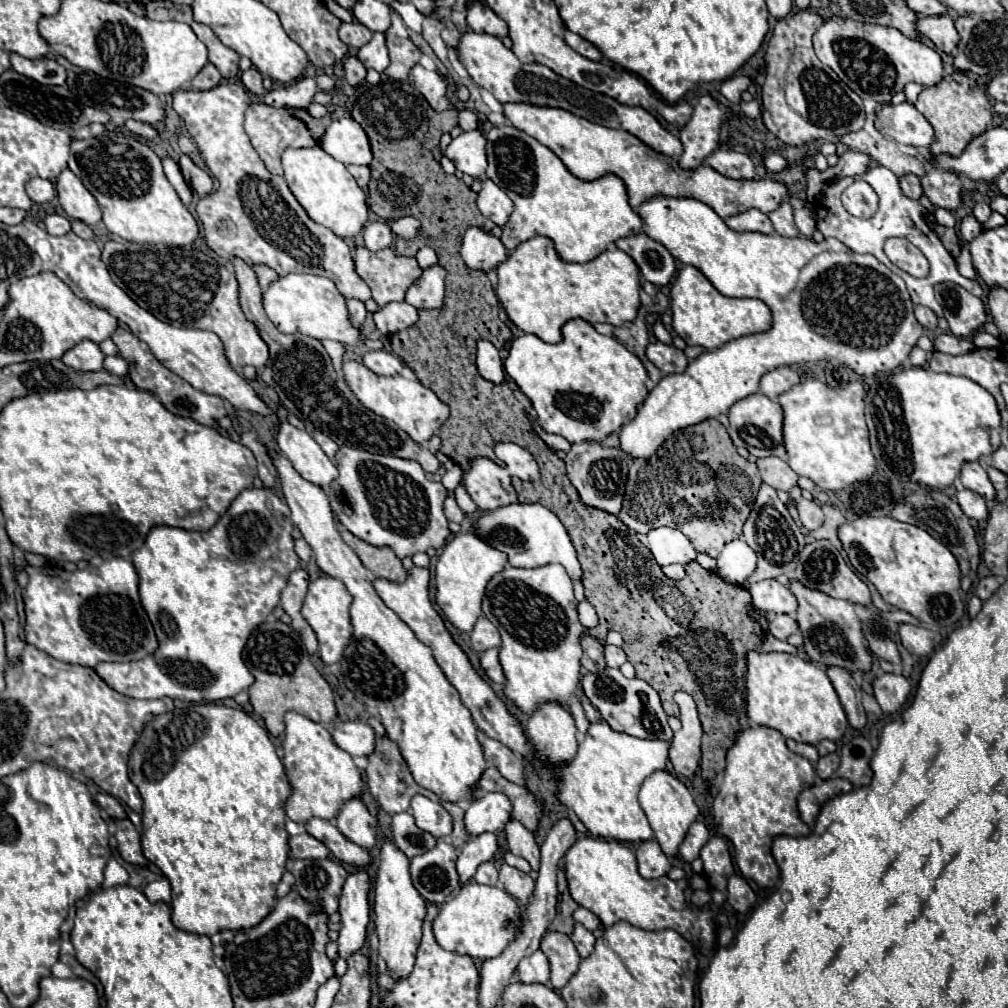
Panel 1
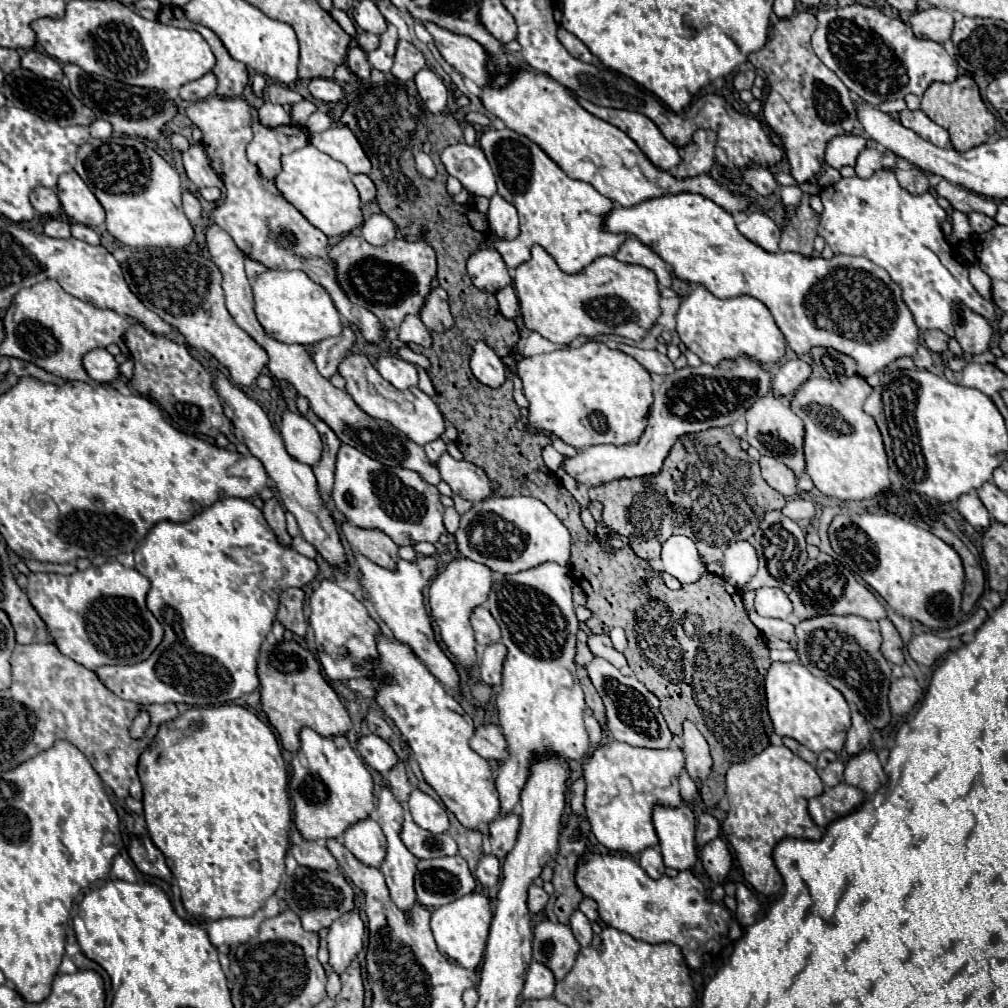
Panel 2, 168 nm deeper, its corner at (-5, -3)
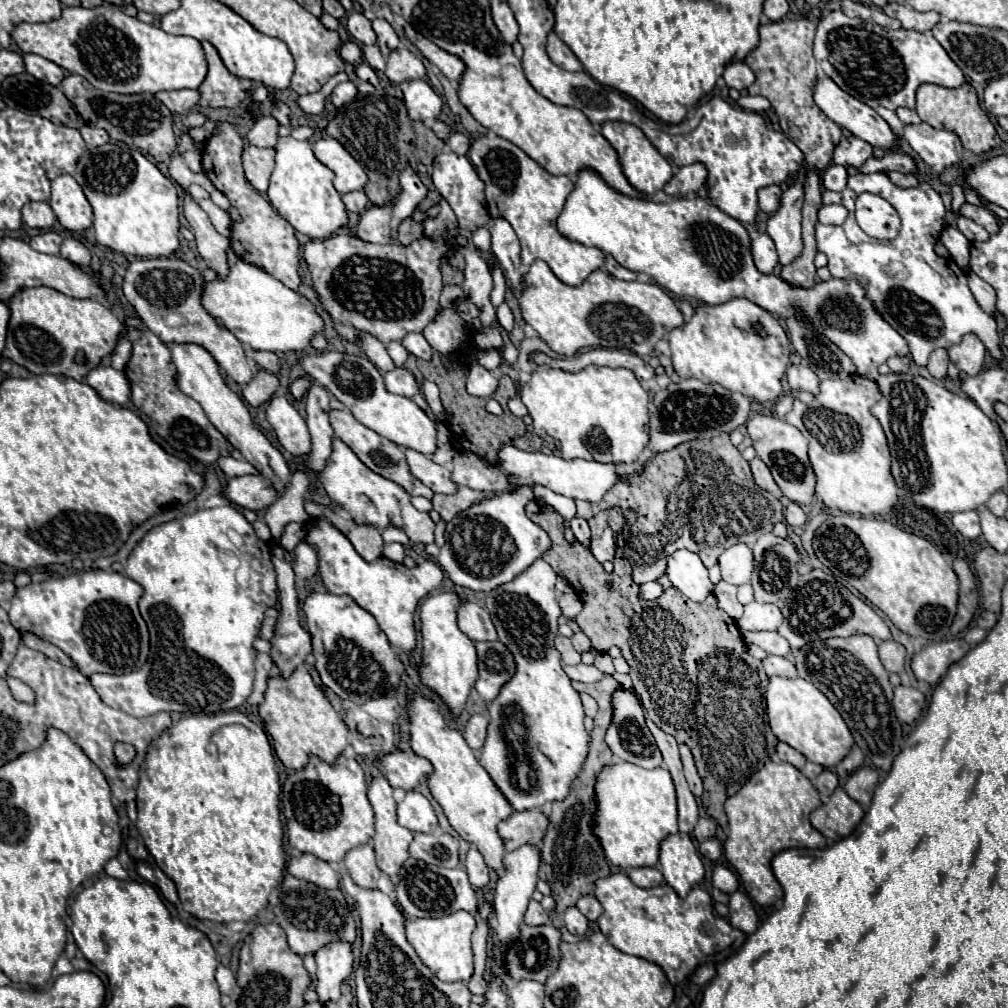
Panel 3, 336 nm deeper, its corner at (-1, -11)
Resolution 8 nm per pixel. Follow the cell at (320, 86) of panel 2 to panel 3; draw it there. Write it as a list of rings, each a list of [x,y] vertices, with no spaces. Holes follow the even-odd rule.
[[[349,80],[349,82],[339,84],[339,86],[331,92],[331,102],[333,102],[333,106],[339,108],[339,106],[351,102],[351,100],[355,98],[355,94],[357,94],[357,88],[355,88],[355,84]]]

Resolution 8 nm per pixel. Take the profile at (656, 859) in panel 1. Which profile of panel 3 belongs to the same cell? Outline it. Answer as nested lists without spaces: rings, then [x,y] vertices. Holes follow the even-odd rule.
[[[641,866],[641,868],[631,868],[629,878],[641,886],[641,888],[655,888],[663,882],[663,874],[655,866]]]

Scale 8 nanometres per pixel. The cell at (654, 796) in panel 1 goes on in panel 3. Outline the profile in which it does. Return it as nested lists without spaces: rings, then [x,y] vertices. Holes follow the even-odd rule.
[[[671,834],[661,842],[659,870],[669,886],[685,898],[687,892],[705,876],[703,862],[697,858],[697,848],[687,834]]]

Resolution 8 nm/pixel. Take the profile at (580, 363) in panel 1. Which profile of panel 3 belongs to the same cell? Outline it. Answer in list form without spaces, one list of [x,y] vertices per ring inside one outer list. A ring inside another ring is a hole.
[[[543,366],[521,386],[519,398],[533,418],[533,432],[559,442],[563,458],[631,464],[649,442],[649,394],[627,368],[587,366],[579,372],[563,372]]]

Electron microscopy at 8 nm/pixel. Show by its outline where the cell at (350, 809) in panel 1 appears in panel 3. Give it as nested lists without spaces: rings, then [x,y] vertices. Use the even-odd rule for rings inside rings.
[[[361,844],[359,848],[353,848],[343,858],[351,878],[355,884],[363,888],[377,888],[377,880],[381,876],[381,870],[375,864],[375,852],[369,844]]]

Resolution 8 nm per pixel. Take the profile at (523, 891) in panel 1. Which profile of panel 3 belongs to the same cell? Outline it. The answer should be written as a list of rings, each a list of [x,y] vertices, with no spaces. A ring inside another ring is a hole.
[[[531,900],[529,908],[525,912],[525,924],[539,926],[539,924],[547,924],[547,922],[549,922],[549,912],[537,900]]]

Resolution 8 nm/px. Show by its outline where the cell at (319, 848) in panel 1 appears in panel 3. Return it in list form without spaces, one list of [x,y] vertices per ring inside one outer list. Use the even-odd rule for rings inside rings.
[[[311,854],[291,856],[287,862],[287,872],[301,880],[307,880],[315,886],[321,886],[321,888],[339,886],[339,874],[331,868],[331,864],[325,860],[319,860],[317,856],[311,856]]]

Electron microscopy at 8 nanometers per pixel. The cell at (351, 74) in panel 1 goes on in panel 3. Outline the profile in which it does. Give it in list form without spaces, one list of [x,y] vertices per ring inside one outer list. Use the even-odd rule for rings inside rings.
[[[345,42],[339,52],[341,52],[341,58],[343,58],[347,64],[351,64],[351,66],[357,66],[357,64],[363,62],[363,58],[361,58],[361,48],[359,48],[355,42]]]

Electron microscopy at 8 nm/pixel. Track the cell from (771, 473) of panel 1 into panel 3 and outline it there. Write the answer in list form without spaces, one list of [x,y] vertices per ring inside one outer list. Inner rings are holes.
[[[753,458],[749,464],[751,464],[751,472],[755,476],[757,486],[763,488],[763,490],[767,490],[767,492],[771,492],[771,494],[779,494],[779,486],[775,484],[775,480],[773,480],[771,470],[767,468],[767,464],[763,464],[761,458]]]

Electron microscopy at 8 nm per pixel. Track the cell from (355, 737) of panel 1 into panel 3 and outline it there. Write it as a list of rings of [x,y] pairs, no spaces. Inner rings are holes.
[[[403,750],[377,758],[373,766],[379,768],[379,772],[393,788],[405,790],[413,790],[421,782],[421,778],[425,778],[433,770],[433,766],[425,758]]]

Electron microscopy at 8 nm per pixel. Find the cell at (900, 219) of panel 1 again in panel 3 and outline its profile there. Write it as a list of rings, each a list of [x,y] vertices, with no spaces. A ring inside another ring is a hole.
[[[855,174],[849,176],[843,192],[823,192],[823,204],[841,204],[849,210],[847,220],[841,226],[817,224],[817,250],[829,260],[831,276],[849,278],[855,276],[867,290],[867,298],[883,318],[909,342],[913,362],[925,366],[929,354],[935,348],[949,348],[951,342],[959,342],[963,334],[977,334],[993,358],[1001,360],[1001,336],[997,332],[995,318],[985,314],[967,288],[967,276],[963,270],[947,258],[935,254],[933,246],[945,228],[945,206],[941,196],[925,182],[917,188],[897,188],[887,174]],[[861,192],[873,192],[885,198],[901,218],[901,230],[895,240],[881,242],[867,236],[855,222],[855,200]]]

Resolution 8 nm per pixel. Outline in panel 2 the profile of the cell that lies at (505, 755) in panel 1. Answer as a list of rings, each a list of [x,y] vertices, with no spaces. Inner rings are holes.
[[[481,724],[479,728],[475,728],[471,748],[489,762],[503,760],[503,756],[507,756],[507,744],[503,744],[503,736],[499,732],[499,726],[495,724]]]

